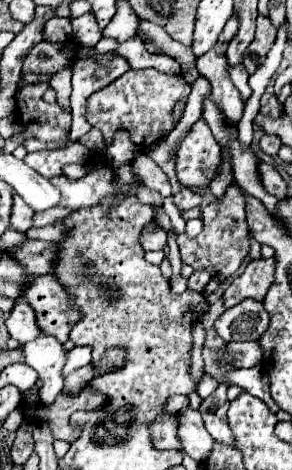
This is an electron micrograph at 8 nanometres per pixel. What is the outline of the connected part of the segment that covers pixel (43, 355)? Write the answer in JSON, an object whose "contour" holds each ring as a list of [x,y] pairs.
{"contour":[[[38,336],[36,340],[24,344],[24,362],[38,372],[38,378],[44,382],[40,388],[40,400],[44,404],[54,402],[64,386],[62,368],[66,364],[66,352],[54,336]]]}

